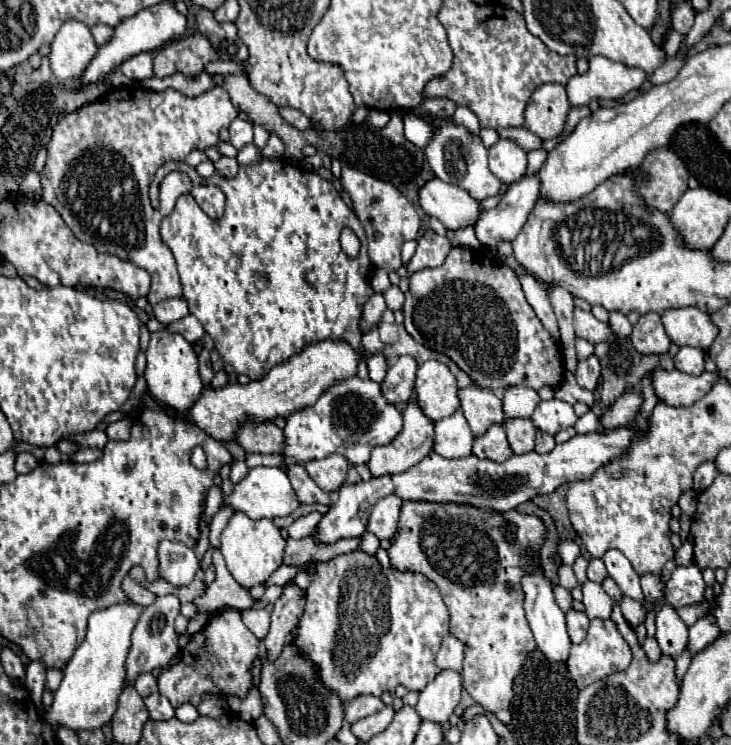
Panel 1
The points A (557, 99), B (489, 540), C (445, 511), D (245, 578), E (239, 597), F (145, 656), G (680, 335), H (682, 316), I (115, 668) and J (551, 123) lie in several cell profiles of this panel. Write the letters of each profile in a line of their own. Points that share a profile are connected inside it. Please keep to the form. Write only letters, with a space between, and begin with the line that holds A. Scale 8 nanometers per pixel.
A J
B C
D
E
F
G H
I

